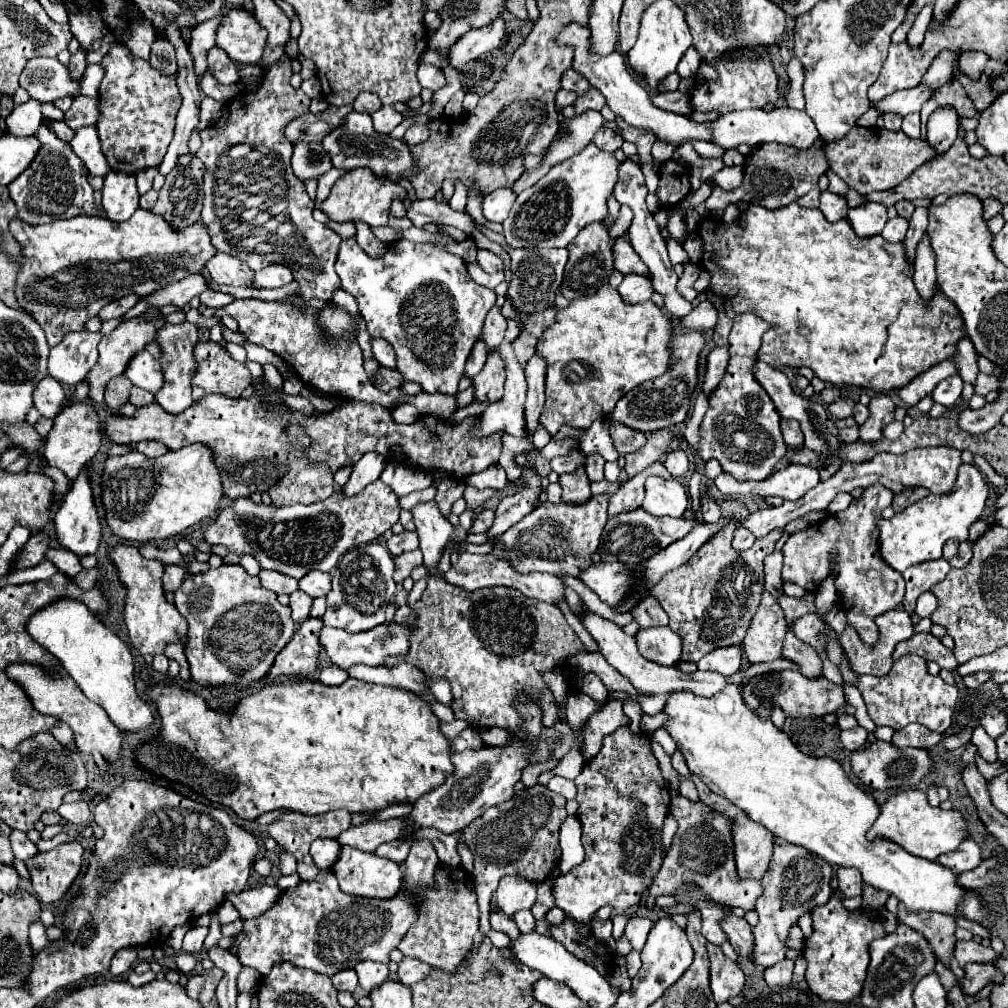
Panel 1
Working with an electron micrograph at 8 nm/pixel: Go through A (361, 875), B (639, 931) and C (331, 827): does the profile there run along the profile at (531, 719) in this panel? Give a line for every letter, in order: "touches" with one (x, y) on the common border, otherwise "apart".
A: touches (357, 848)
B: apart
C: touches (343, 830)

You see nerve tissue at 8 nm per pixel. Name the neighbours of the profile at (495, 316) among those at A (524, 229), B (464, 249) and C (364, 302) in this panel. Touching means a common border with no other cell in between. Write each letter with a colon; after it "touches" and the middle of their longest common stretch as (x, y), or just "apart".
A: apart
B: apart
C: touches (484, 320)

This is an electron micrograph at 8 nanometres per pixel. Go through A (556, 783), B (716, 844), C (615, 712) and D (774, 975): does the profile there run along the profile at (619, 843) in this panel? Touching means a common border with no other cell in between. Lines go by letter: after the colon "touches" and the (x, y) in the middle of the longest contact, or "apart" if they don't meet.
A: touches (576, 788)
B: touches (656, 875)
C: touches (602, 741)
D: apart

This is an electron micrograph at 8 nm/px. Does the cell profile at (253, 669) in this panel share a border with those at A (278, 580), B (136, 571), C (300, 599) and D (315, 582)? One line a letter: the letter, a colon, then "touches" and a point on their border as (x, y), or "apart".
A: touches (266, 587)
B: touches (185, 621)
C: touches (290, 615)
D: apart

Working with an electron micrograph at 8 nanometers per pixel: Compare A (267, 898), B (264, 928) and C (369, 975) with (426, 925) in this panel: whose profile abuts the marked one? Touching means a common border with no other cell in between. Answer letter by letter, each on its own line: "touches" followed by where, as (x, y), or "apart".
A: apart
B: touches (419, 903)
C: apart

